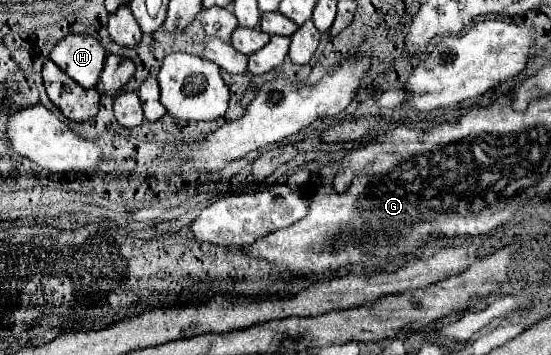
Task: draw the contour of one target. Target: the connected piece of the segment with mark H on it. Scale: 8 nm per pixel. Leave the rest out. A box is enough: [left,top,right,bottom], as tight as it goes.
[50,35,106,89]

